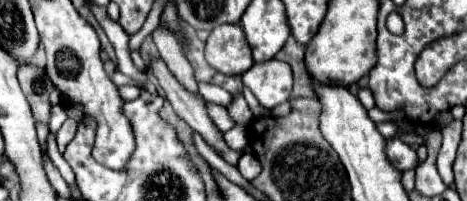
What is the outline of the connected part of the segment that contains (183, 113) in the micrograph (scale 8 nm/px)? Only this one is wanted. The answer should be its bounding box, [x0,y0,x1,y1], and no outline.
[152,60,242,164]

